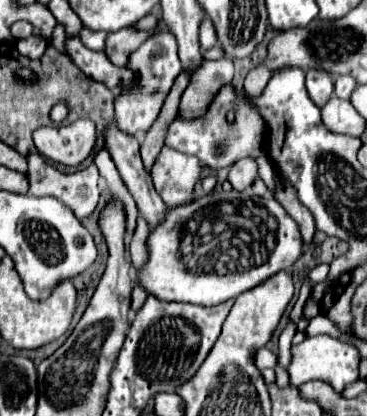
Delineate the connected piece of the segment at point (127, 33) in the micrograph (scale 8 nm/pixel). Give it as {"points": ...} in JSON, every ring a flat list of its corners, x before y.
{"points":[[125,27,117,33,107,35,105,55,113,65,125,67,129,63,129,55,133,53,133,49,137,49,147,37,149,37,149,31,135,31,131,27]]}

